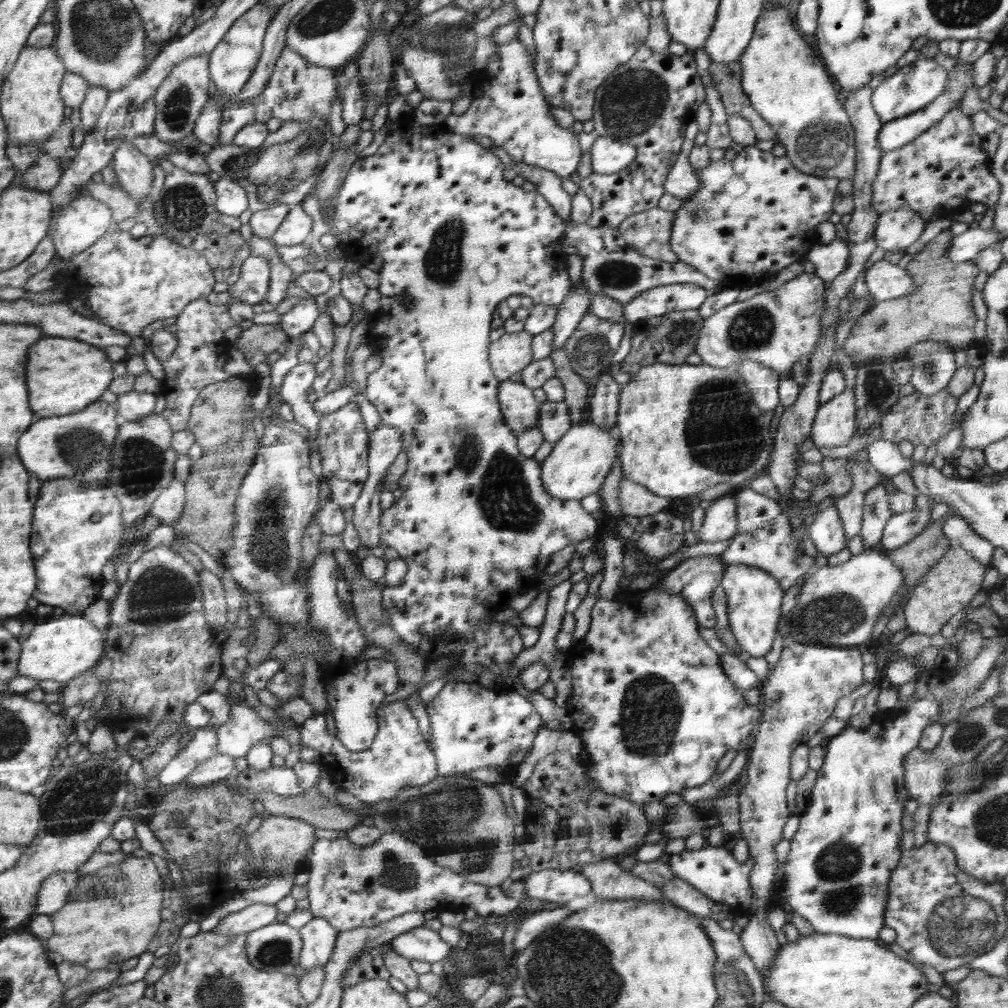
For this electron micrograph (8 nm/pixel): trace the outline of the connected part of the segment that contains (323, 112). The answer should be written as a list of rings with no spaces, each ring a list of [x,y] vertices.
[[[285,44],[280,59],[275,63],[274,72],[266,88],[258,95],[246,99],[246,102],[234,104],[224,112],[222,124],[222,146],[232,144],[236,135],[250,123],[265,123],[271,118],[280,118],[283,121],[299,120],[309,121],[320,118],[330,124],[330,105],[338,91],[338,70],[329,67],[313,66],[300,59],[296,52],[290,51]]]

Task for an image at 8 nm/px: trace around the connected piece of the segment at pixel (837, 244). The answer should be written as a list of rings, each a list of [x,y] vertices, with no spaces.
[[[836,237],[829,244],[818,244],[809,250],[806,260],[814,263],[814,274],[821,279],[831,281],[848,268],[848,251],[850,245],[843,239]]]

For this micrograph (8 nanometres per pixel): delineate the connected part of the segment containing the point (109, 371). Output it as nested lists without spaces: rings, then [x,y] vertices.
[[[46,336],[34,350],[30,350],[30,394],[32,394],[32,406],[42,414],[44,418],[65,416],[78,413],[88,406],[101,401],[102,396],[111,388],[114,379],[117,378],[115,362],[112,361],[104,348],[75,338],[52,338]]]

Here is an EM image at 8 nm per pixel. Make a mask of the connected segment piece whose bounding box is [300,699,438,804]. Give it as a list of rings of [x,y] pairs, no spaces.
[[[406,699],[391,702],[387,706],[383,706],[378,710],[378,722],[381,728],[378,729],[378,736],[369,749],[352,752],[336,738],[336,735],[330,735],[327,729],[326,718],[324,713],[316,714],[302,723],[302,730],[300,731],[300,740],[305,745],[320,752],[322,755],[322,768],[328,772],[331,779],[336,782],[339,789],[348,791],[365,803],[378,803],[388,799],[393,799],[402,792],[402,789],[428,785],[436,776],[437,771],[437,757],[430,746],[424,742],[424,738],[420,736],[418,730],[418,720],[414,718],[414,714],[410,712]]]

